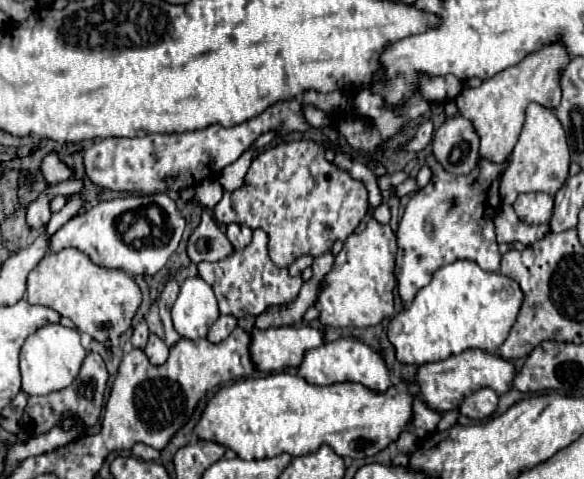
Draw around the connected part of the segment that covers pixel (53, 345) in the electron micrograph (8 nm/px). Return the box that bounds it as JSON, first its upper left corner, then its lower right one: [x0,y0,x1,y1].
[20,325,86,395]

